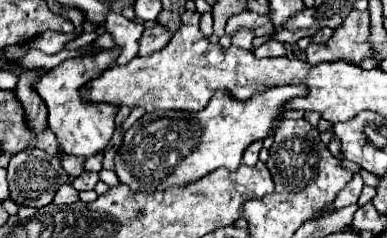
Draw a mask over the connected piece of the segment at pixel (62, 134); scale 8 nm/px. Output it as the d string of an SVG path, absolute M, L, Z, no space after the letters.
M114 47L114 49L102 49L100 53L94 53L92 57L88 55L88 57L78 57L78 59L66 59L58 67L44 73L40 81L36 83L40 97L48 105L48 125L56 133L60 147L68 155L92 157L94 153L104 151L106 145L110 143L114 135L114 127L116 127L114 117L120 107L114 103L90 103L90 101L86 103L80 95L80 89L88 81L100 77L108 67L112 67L118 55L120 55L120 47Z

